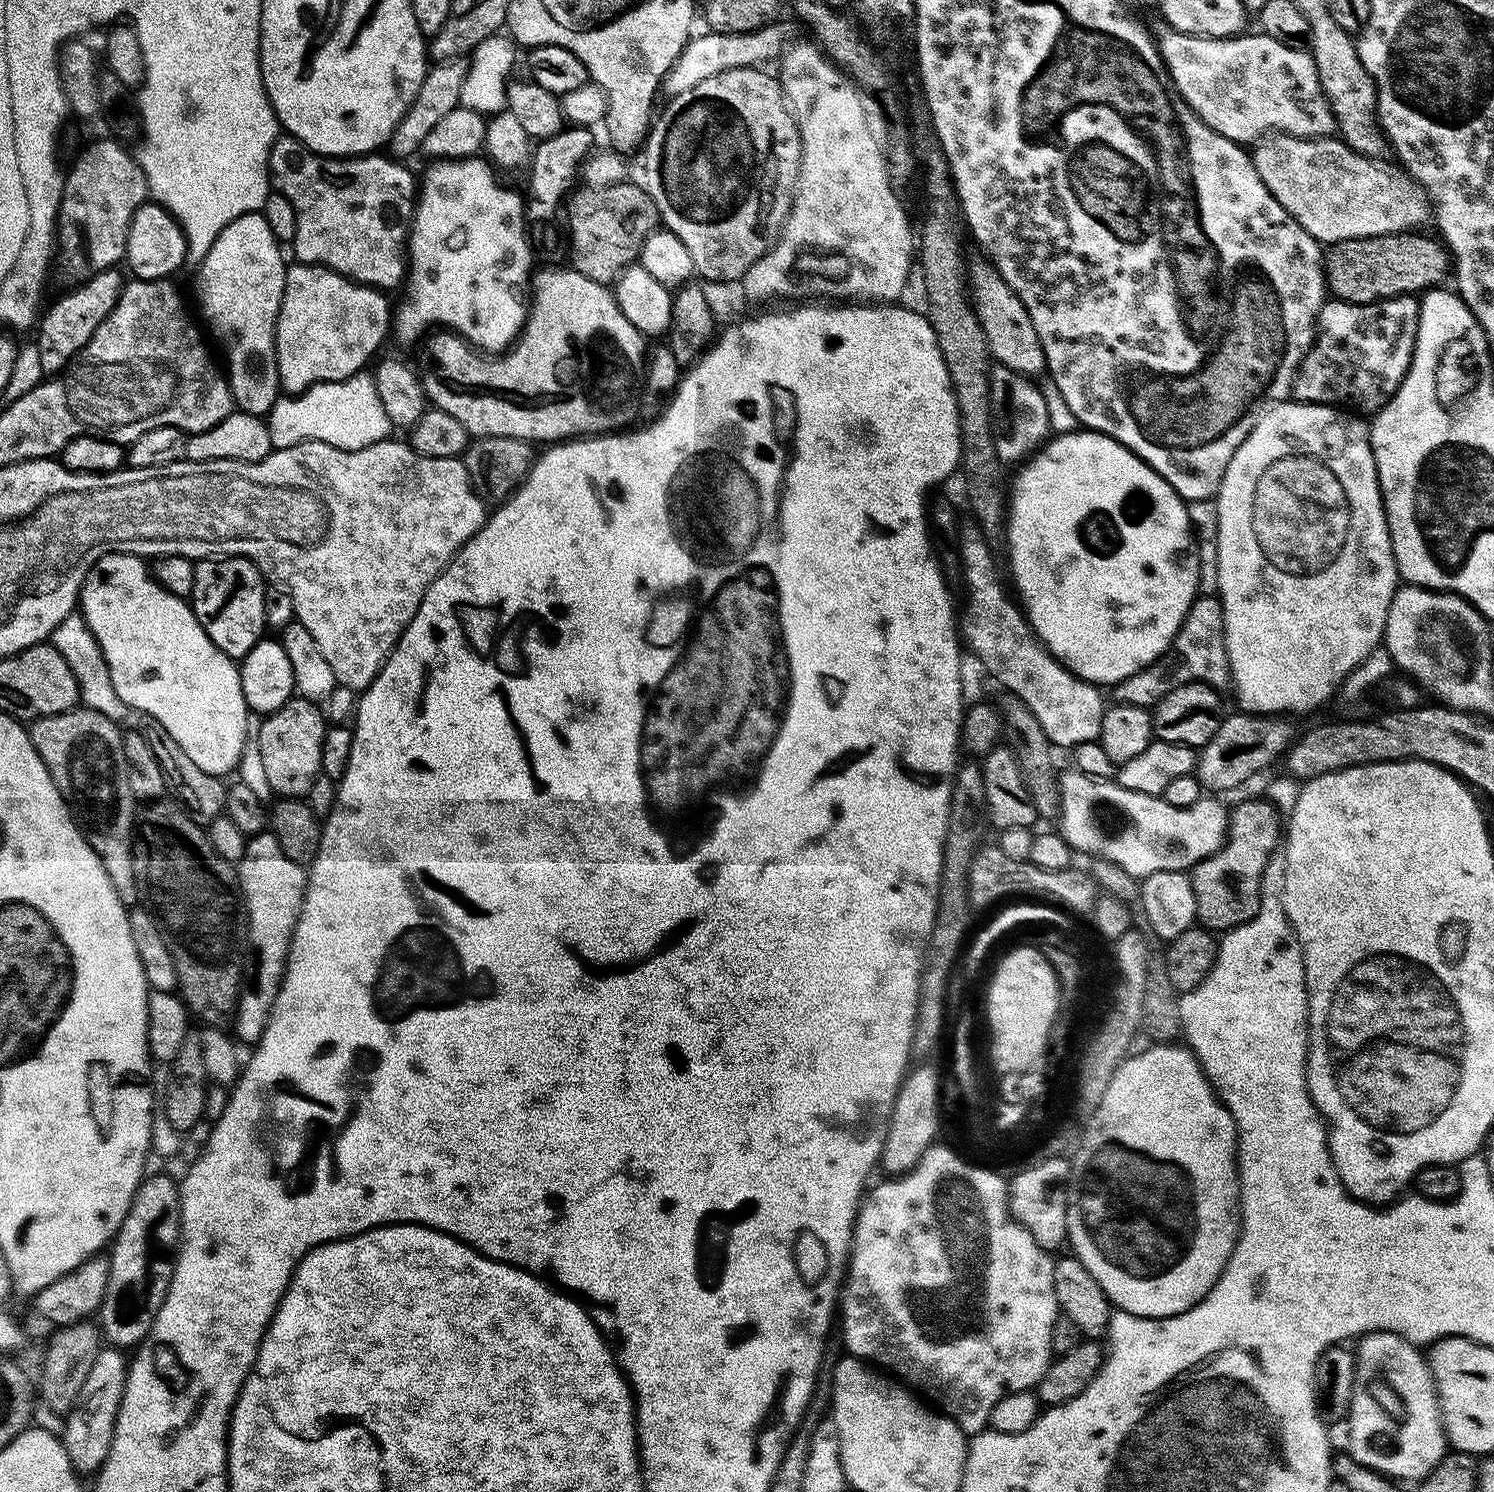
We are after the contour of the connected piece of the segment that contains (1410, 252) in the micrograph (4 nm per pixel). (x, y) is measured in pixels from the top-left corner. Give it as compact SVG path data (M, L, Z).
M1407 232L1350 238L1331 245L1324 253L1327 291L1335 299L1351 304L1374 304L1395 296L1415 295L1445 283L1452 268L1447 248L1439 239L1420 234Z

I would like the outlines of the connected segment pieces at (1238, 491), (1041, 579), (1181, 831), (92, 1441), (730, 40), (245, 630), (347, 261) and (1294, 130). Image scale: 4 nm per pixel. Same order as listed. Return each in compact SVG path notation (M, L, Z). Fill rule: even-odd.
M1289 398L1280 401L1279 404L1269 404L1256 419L1256 425L1246 434L1242 446L1234 450L1234 458L1226 466L1226 474L1222 474L1220 489L1216 491L1214 503L1216 505L1216 545L1218 546L1218 599L1224 611L1224 641L1228 651L1228 665L1232 671L1231 687L1236 687L1236 700L1245 713L1251 714L1293 714L1292 712L1312 712L1320 708L1335 692L1343 685L1344 679L1371 654L1375 648L1381 647L1384 638L1384 627L1390 610L1390 602L1394 598L1398 587L1398 573L1396 570L1396 559L1392 553L1392 539L1388 533L1388 518L1384 514L1384 502L1380 495L1380 483L1376 473L1376 463L1372 457L1372 443L1368 441L1369 425L1359 420L1356 414L1349 414L1339 407L1331 404L1306 404ZM1288 446L1300 446L1306 448L1322 448L1326 462L1322 468L1326 468L1332 478L1340 484L1350 526L1348 536L1318 536L1318 500L1306 498L1302 494L1292 494L1290 498L1274 498L1272 508L1268 512L1268 520L1262 532L1258 530L1244 530L1254 528L1254 512L1244 512L1244 504L1250 504L1250 492L1252 484L1256 484L1258 476L1272 464L1272 448L1288 448Z
M1091 430L1076 431L1080 432L1068 432L1056 441L1053 439L1039 453L1040 476L1032 472L1021 478L1020 484L1024 489L1020 492L1020 516L1012 516L1006 524L1008 564L1012 567L1012 580L1016 583L1017 592L1015 595L1022 605L1022 611L1036 631L1036 637L1048 647L1050 655L1083 680L1089 680L1097 686L1114 686L1130 678L1130 674L1138 674L1138 670L1150 666L1172 647L1172 640L1188 617L1190 606L1198 595L1200 559L1196 553L1194 529L1188 519L1188 509L1180 495L1151 466L1139 460L1129 448L1114 438Z
M1061 771L1058 776L1060 807L1068 810L1071 804L1076 808L1088 804L1088 824L1093 838L1101 845L1095 844L1084 832L1065 831L1064 841L1077 853L1093 852L1091 855L1096 858L1105 855L1104 848L1112 848L1106 859L1118 862L1131 876L1140 878L1159 871L1187 873L1190 865L1216 853L1228 835L1229 809L1216 801L1219 799L1201 798L1194 806L1175 808L1161 797L1126 790L1112 780L1094 780L1081 772L1067 771ZM1083 784L1088 784L1088 788L1083 788Z
M111 1346L101 1347L98 1358L94 1358L94 1366L90 1366L90 1374L86 1374L86 1386L82 1386L76 1404L72 1411L67 1413L65 1420L68 1421L64 1424L62 1439L66 1454L77 1473L99 1472L110 1454L129 1363L129 1357L121 1349Z
M773 22L753 32L713 32L705 31L705 36L693 35L682 54L674 62L668 75L664 77L662 92L671 98L678 94L686 94L686 90L694 90L698 82L706 82L706 78L714 78L714 74L722 74L735 68L755 68L764 66L767 60L775 61L783 53L789 43L788 28L781 22Z
M235 554L197 560L195 565L190 597L193 614L218 650L233 658L243 658L265 635L265 577L251 560Z
M287 134L277 135L276 141L272 144L270 158L268 159L268 175L270 184L277 192L282 192L284 197L294 206L296 215L296 234L297 237L304 236L305 257L310 258L311 263L321 267L330 268L337 272L339 276L347 276L349 280L355 280L357 284L367 284L369 288L389 290L388 288L399 289L406 279L406 249L408 246L408 234L412 226L412 218L416 210L418 201L418 176L407 168L407 163L401 162L396 158L389 158L384 154L369 154L366 156L350 156L347 158L333 158L330 156L320 156L317 152L311 152L306 145L298 142L294 137Z
M1168 28L1156 41L1160 58L1180 97L1198 114L1200 120L1223 137L1246 146L1259 141L1269 132L1307 140L1327 139L1337 133L1336 118L1321 90L1311 51L1283 46L1282 42L1261 32L1244 32L1238 36L1216 39L1186 35Z

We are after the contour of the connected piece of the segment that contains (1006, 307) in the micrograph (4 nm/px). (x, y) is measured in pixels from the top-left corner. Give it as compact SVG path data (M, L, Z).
M987 259L976 260L967 265L966 287L970 293L972 309L988 339L988 351L997 365L1019 372L1021 376L1036 378L1046 368L1044 347L1040 345L1034 322L1026 310L1024 301L1000 275L996 265Z

